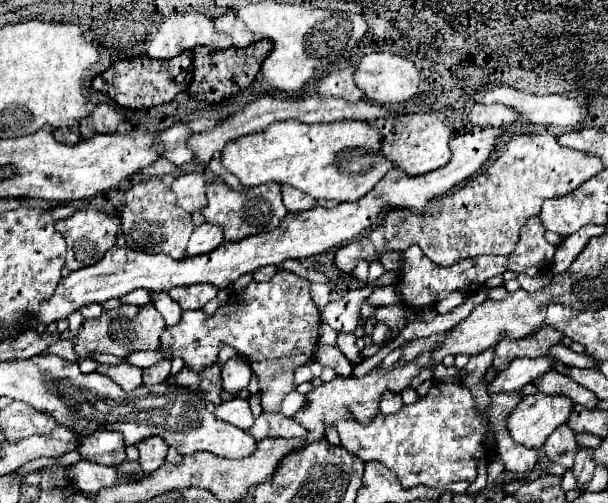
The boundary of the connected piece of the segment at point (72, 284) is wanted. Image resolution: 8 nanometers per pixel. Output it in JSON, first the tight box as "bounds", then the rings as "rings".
{"bounds":[30,128,502,330],"rings":[[[472,128],[470,132],[464,132],[454,138],[454,144],[450,146],[452,158],[444,168],[438,168],[422,176],[408,176],[402,170],[392,168],[378,182],[378,188],[374,188],[374,192],[368,192],[362,200],[356,200],[352,204],[338,204],[336,208],[330,208],[330,210],[316,206],[306,212],[288,214],[286,220],[282,220],[282,224],[274,232],[268,232],[262,236],[250,236],[238,242],[222,242],[214,252],[208,252],[202,256],[188,256],[182,260],[174,260],[166,254],[144,254],[140,250],[132,250],[128,246],[116,244],[102,256],[98,264],[70,272],[60,280],[54,296],[46,300],[46,304],[42,304],[38,312],[38,324],[34,324],[34,328],[30,330],[68,318],[72,312],[78,312],[82,306],[90,302],[106,302],[110,298],[122,298],[124,294],[138,288],[144,288],[150,292],[168,292],[170,288],[178,288],[178,286],[212,284],[224,290],[242,274],[254,272],[262,266],[280,264],[286,258],[302,260],[306,256],[342,246],[352,238],[356,238],[360,232],[372,228],[382,210],[386,208],[422,210],[428,200],[448,192],[462,180],[470,178],[488,160],[490,152],[496,146],[498,136],[502,136],[502,128]]]}

